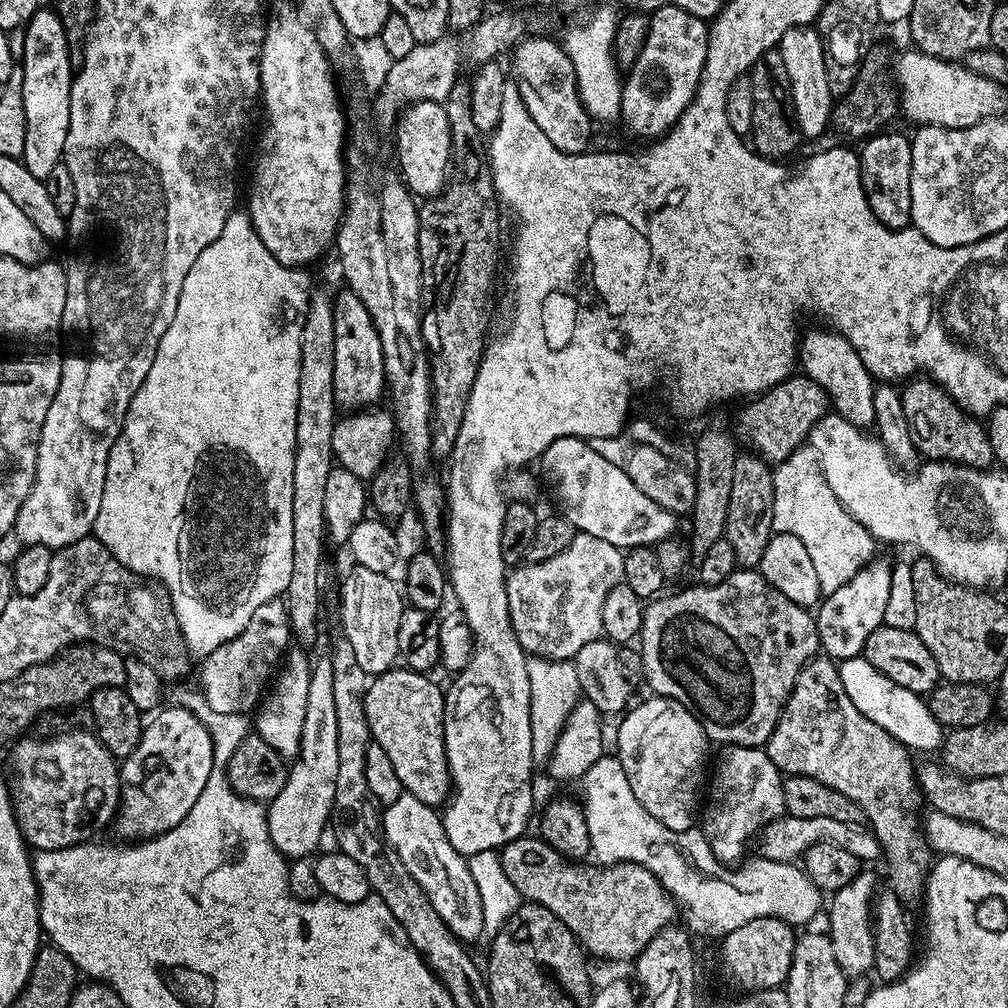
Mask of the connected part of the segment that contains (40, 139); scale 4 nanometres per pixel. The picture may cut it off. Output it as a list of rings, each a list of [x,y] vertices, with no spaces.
[[[41,6],[27,22],[24,32],[24,81],[22,98],[26,110],[26,146],[23,162],[34,178],[46,179],[54,166],[62,163],[66,130],[70,126],[70,90],[74,60],[68,57],[68,31],[60,16],[48,6]]]

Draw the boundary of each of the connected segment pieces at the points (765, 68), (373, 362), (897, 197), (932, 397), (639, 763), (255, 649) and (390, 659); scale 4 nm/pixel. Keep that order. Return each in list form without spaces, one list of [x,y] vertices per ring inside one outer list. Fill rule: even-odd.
[[[779,47],[771,48],[763,56],[759,56],[750,70],[752,93],[754,94],[754,118],[750,144],[755,152],[767,160],[783,161],[796,147],[802,143],[799,124],[796,121],[795,106],[792,101],[792,83],[787,77],[786,66],[783,65]]]
[[[351,290],[335,293],[334,310],[334,398],[344,410],[364,410],[377,403],[376,399],[386,392],[384,379],[384,355],[382,338],[374,326],[370,310],[358,294]]]
[[[881,130],[874,136],[863,141],[864,149],[859,149],[860,158],[860,181],[864,187],[866,194],[866,202],[870,206],[870,210],[874,214],[874,218],[878,218],[878,222],[882,222],[882,226],[887,228],[907,228],[912,224],[911,216],[911,166],[912,166],[912,142],[906,135],[900,132],[892,132],[893,130]]]
[[[912,378],[900,392],[910,438],[921,457],[929,461],[943,460],[964,464],[967,468],[991,469],[994,464],[987,427],[968,412],[944,387],[931,378]],[[905,387],[905,388],[904,388]]]
[[[653,695],[651,699],[642,701],[637,708],[629,707],[623,713],[624,721],[618,730],[617,757],[622,770],[626,770],[626,778],[630,782],[630,790],[634,790],[634,798],[638,798],[638,802],[642,802],[645,810],[654,818],[658,818],[662,826],[675,832],[684,832],[693,827],[698,820],[696,799],[699,796],[701,799],[702,785],[706,780],[704,755],[708,752],[710,741],[698,718],[694,718],[694,714],[686,710],[686,706],[669,700],[666,696]]]
[[[277,598],[270,602],[262,602],[262,606],[254,610],[242,634],[218,646],[218,650],[214,650],[199,661],[198,688],[210,710],[218,714],[251,713],[259,705],[262,693],[269,687],[289,644],[290,629],[285,601]]]
[[[361,564],[352,566],[342,586],[340,618],[343,636],[351,644],[358,666],[369,676],[387,672],[399,659],[398,623],[405,603],[399,585],[380,571],[367,569]]]

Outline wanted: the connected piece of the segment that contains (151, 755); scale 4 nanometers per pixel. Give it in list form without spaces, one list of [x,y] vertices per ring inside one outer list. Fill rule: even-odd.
[[[175,706],[176,708],[161,707],[159,711],[151,717],[152,721],[143,725],[140,733],[140,741],[138,746],[130,753],[129,756],[123,757],[122,763],[119,765],[120,770],[120,807],[114,821],[114,829],[121,836],[124,842],[143,842],[152,839],[154,836],[161,836],[163,832],[169,832],[174,826],[178,826],[178,822],[182,822],[182,818],[186,818],[186,814],[190,814],[190,806],[194,806],[194,802],[198,802],[198,794],[202,794],[202,790],[206,786],[206,782],[212,773],[212,759],[214,758],[214,750],[212,749],[212,739],[206,730],[206,726],[189,708],[183,706]]]

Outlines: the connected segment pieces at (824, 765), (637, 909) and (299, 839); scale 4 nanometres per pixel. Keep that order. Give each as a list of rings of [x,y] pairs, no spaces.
[[[813,658],[804,665],[794,682],[792,692],[780,711],[778,722],[770,734],[766,745],[770,762],[789,776],[814,778],[853,800],[863,810],[867,823],[880,843],[883,859],[888,859],[888,880],[890,891],[900,903],[911,906],[924,894],[924,881],[934,863],[934,853],[928,846],[928,839],[918,827],[918,816],[912,811],[922,804],[920,786],[916,783],[916,768],[910,757],[909,749],[899,744],[878,722],[870,722],[846,694],[842,686],[837,661],[827,658]]]
[[[525,834],[499,849],[503,879],[525,901],[541,904],[571,930],[589,953],[608,960],[635,961],[650,938],[669,927],[677,901],[656,875],[641,864],[609,864],[591,868],[588,862],[564,859],[539,835]]]
[[[315,657],[310,691],[306,693],[306,718],[302,722],[300,755],[295,757],[286,786],[267,805],[270,842],[289,861],[311,857],[332,818],[334,786],[338,782],[338,717],[334,711],[332,657]]]

